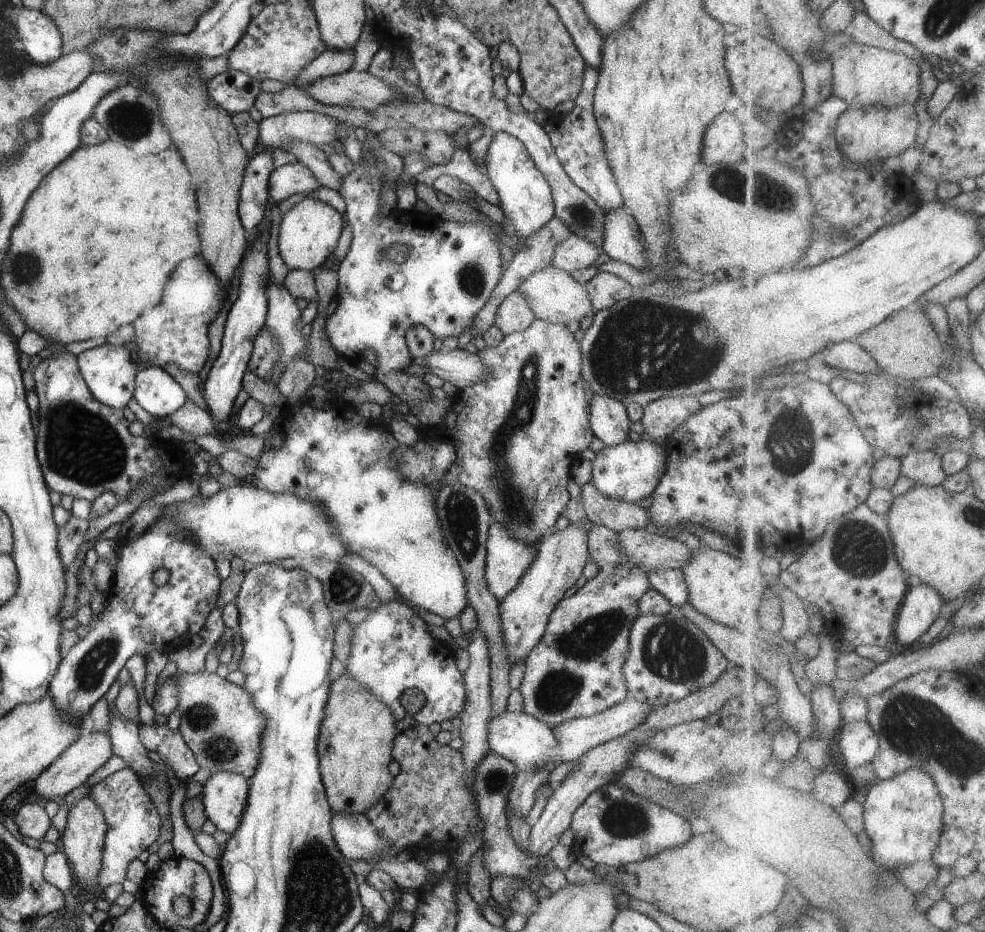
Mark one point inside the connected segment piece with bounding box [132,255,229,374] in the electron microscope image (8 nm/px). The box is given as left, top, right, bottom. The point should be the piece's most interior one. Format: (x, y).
(175, 332)

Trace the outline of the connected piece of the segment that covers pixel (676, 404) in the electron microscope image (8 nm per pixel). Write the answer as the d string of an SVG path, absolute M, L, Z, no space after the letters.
M663 397L643 408L642 424L650 441L664 446L670 434L682 422L701 410L700 402L694 397Z

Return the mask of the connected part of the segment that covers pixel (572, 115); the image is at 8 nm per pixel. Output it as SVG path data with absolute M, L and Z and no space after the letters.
M586 66L582 92L573 101L573 110L560 120L559 125L546 122L544 130L552 142L558 161L562 164L570 180L580 190L586 192L598 204L599 208L612 210L612 208L621 208L624 205L612 170L608 166L608 158L604 154L604 142L602 142L602 136L600 136L600 130L598 130L596 118L593 114L594 90L596 90L596 84L598 84L598 72L599 70L596 70L596 68Z

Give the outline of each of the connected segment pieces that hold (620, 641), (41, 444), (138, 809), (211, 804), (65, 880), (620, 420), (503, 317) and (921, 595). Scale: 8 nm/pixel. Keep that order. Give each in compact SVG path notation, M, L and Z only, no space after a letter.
M592 526L592 528L590 528L590 532L588 532L588 554L589 558L592 558L592 560L598 564L599 572L594 578L588 580L576 594L572 594L570 598L564 598L558 602L558 605L550 614L548 625L546 626L544 635L540 638L540 642L538 642L538 644L534 646L534 649L530 650L528 656L526 656L526 669L524 670L524 678L519 688L519 692L522 694L523 712L530 716L534 716L539 722L544 722L551 729L556 728L558 724L562 724L562 722L569 721L570 719L590 717L602 713L604 710L623 702L629 696L628 686L626 686L626 678L624 678L623 672L629 649L629 631L634 620L641 615L638 608L638 602L640 601L640 598L648 592L651 586L646 572L640 570L638 566L632 566L632 564L628 562L626 554L621 553L620 544L618 544L616 540L618 540L618 533L614 532L614 530L602 526Z
M48 338L46 340L52 356L42 360L34 368L32 375L36 381L33 391L40 399L40 408L37 411L40 422L38 422L38 432L35 433L36 453L48 489L61 496L68 495L74 499L85 499L92 503L104 492L114 492L114 495L118 496L118 501L123 502L132 494L132 490L142 488L142 482L146 478L158 480L162 484L162 488L171 487L176 479L171 479L165 472L163 455L165 451L175 447L168 447L160 439L157 441L148 437L144 438L144 436L132 436L123 410L101 404L92 396L80 375L76 356L66 349L66 345L56 344Z
M128 767L114 772L103 782L92 786L89 792L90 798L94 798L106 818L107 830L102 850L102 868L96 878L96 886L104 890L110 885L124 883L130 862L138 859L142 852L148 850L148 846L158 840L162 822L158 808L150 800L137 774Z
M227 771L212 773L203 783L200 797L207 820L217 830L234 834L242 822L248 792L249 780L244 776Z
M64 852L45 856L43 876L46 882L56 886L64 894L75 895L78 892L72 866L70 866Z
M593 394L589 404L589 416L591 432L606 447L617 446L629 438L632 423L625 405L616 398Z
M516 290L498 306L494 325L502 330L505 336L511 333L522 332L526 330L532 322L536 320L536 314L532 312L530 302L526 296Z
M921 583L912 587L897 622L896 643L911 645L920 640L942 616L945 599L934 586Z

